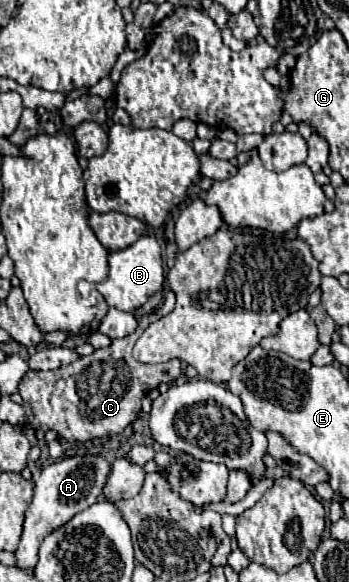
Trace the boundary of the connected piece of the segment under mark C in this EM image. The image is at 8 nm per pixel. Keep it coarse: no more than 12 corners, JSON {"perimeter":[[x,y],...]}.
{"perimeter":[[143,327],[19,383],[27,423],[71,443],[121,433],[181,375],[131,355]]}

